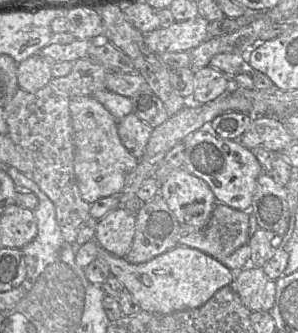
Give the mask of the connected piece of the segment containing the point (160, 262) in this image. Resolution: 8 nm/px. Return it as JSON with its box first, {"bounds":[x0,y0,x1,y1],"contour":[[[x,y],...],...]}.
{"bounds":[97,244,235,315],"contour":[[[98,244],[97,258],[107,263],[111,275],[131,293],[141,310],[161,315],[201,307],[216,291],[230,285],[235,275],[210,255],[183,245],[177,245],[145,263],[132,264]]]}

